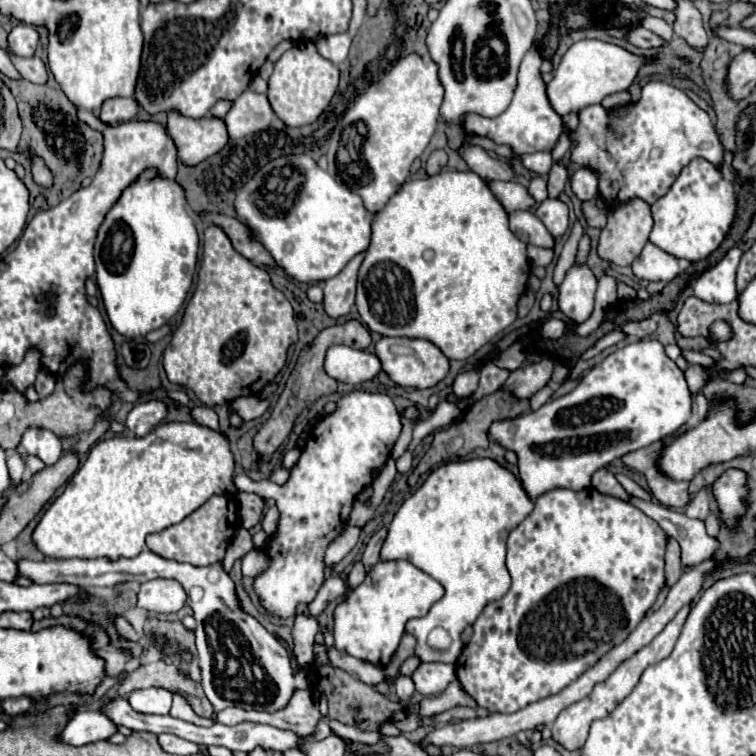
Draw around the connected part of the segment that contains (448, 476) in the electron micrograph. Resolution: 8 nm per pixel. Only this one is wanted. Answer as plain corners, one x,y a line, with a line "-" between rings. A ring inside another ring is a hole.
472,458
472,460
464,460
464,462
448,462
440,468
436,468
426,478
426,482
400,506
400,510
396,512
396,516
388,528
388,540
382,546
380,558
382,560
392,560
392,558
410,560
416,568
420,568
422,572
436,578
446,590
444,598
440,602
436,602
436,606
432,606
428,616
414,618
412,622
408,622
406,632
416,636
416,640
418,640
416,654
422,658
422,662
454,664
462,652
462,642
460,642
462,630
468,624
476,622
478,614
482,612
482,608
488,602
498,600
508,592
512,578
506,568
506,538
532,512
532,508
534,508
534,500
526,494
520,478
514,476
506,466
498,464
492,458
-
436,626
448,630
448,634
452,636
452,644
444,652
430,648
426,642
428,634

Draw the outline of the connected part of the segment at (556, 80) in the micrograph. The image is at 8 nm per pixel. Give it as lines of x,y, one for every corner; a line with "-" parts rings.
580,40
570,46
570,50
564,54
560,66
556,68
556,74
550,84
546,84
548,100
552,102
552,108
564,116
568,112
578,112
586,106
600,104
606,96
628,90
630,84
636,80
640,66
652,62
654,58
636,56
622,46
602,42
602,40

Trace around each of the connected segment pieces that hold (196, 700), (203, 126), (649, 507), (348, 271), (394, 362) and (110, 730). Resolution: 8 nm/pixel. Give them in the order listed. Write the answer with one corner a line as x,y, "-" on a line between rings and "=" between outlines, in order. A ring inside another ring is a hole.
160,658
156,662
148,662
144,666
132,670
132,672
126,672
126,678
122,680
122,686
118,692
120,692
120,696
126,696
134,690
148,688
148,686
160,686
170,692
180,692
198,716
204,716
204,718
214,716
214,708
208,702
208,698
204,698
204,690
200,686
200,682
196,678
192,678
190,674
182,672
172,662
164,662
=
176,110
168,112
168,132
178,146
178,158
186,164
200,164
222,150
228,142
228,128
222,118
186,118
=
630,498
630,504
634,504
644,514
654,518
660,524
660,528
680,544
684,568
700,564
702,560
710,558
720,548
718,538
708,536
702,520
688,518
682,512
670,510
670,508
660,506
660,504
644,502
644,500
638,500
638,498
=
358,254
348,262
348,266
336,276
324,282
324,310
330,318
340,318
350,312
354,306
356,294
356,274
364,254
=
382,338
376,344
376,354
382,360
382,370
392,378
394,384
402,388
432,388
440,380
444,380
450,372
450,360
428,340
412,340
412,338
=
78,712
62,732
62,740
72,746
84,746
100,740
108,740
118,732
118,726
102,712

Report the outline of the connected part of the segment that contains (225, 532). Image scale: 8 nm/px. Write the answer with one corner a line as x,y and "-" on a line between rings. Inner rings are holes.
222,494
222,496
212,496
204,506
194,510
180,524
168,526
166,530
156,534
148,534
146,544
154,554
162,558
188,562
194,566
210,566
222,562
226,548
234,538
236,530
238,530
238,502
232,496

